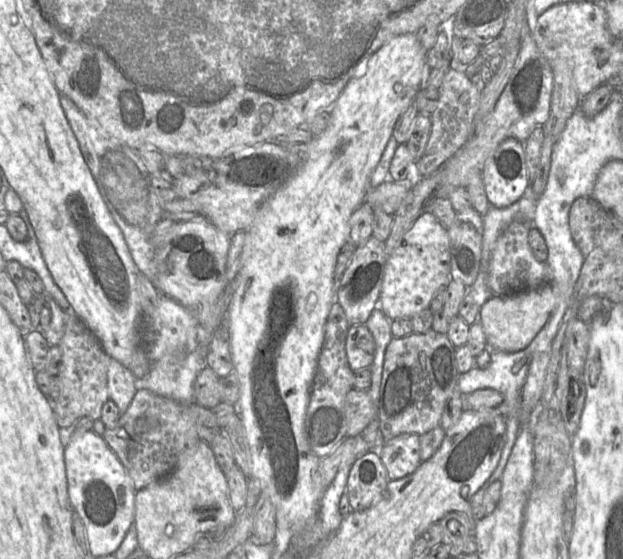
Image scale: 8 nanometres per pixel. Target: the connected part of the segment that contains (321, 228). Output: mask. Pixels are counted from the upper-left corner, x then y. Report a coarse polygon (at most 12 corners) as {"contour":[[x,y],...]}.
{"contour":[[427,52],[356,70],[261,205],[228,307],[251,478],[293,536],[349,220]]}

